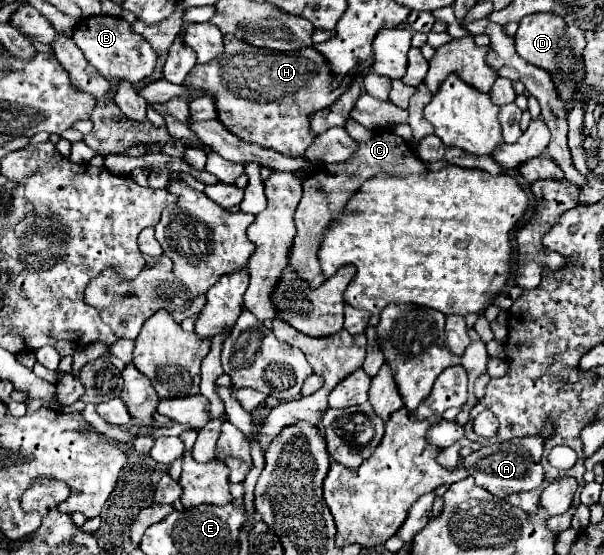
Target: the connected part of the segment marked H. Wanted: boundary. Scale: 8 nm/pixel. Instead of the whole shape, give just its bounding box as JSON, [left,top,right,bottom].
[182,34,352,156]

